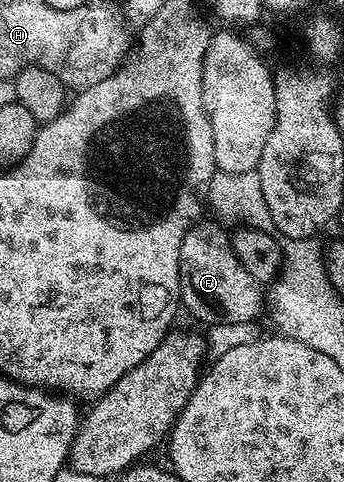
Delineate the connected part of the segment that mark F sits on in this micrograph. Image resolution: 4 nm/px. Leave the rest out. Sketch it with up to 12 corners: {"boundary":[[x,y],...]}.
{"boundary":[[219,221],[191,226],[179,301],[205,324],[266,306]]}

